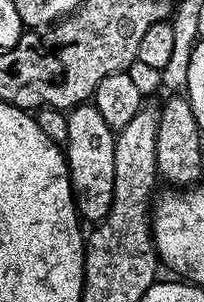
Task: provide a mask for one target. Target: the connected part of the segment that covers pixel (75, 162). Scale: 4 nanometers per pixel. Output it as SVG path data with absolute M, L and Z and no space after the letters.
M85 102L77 104L75 108L67 113L68 127L66 145L66 159L68 162L68 177L72 183L72 197L76 203L76 211L81 221L98 222L110 214L110 202L114 202L114 146L116 145L116 133L106 121L102 114L98 114L95 103Z

